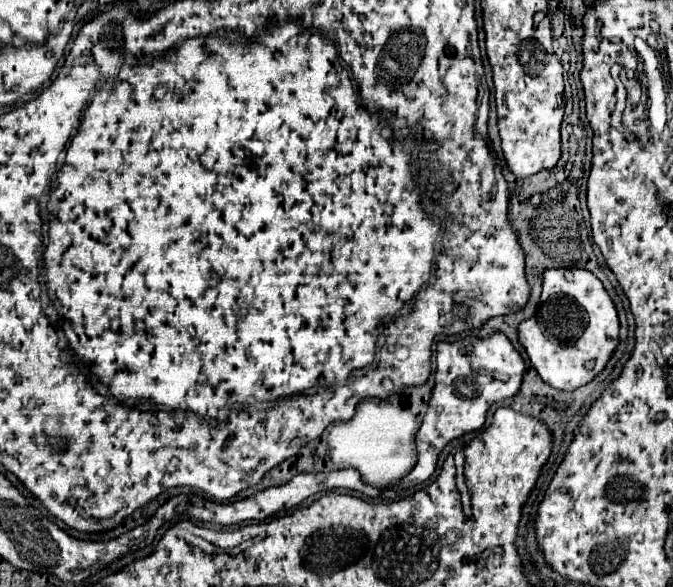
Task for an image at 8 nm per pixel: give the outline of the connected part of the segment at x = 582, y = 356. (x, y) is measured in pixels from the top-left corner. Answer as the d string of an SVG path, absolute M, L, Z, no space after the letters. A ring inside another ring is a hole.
M550 268L544 272L540 306L536 316L520 324L520 344L526 348L532 366L536 368L536 372L546 384L566 392L572 392L588 384L606 368L618 342L620 342L620 320L618 320L616 306L608 296L608 292L604 290L602 282L592 272L578 270L578 268L570 268L570 270Z

